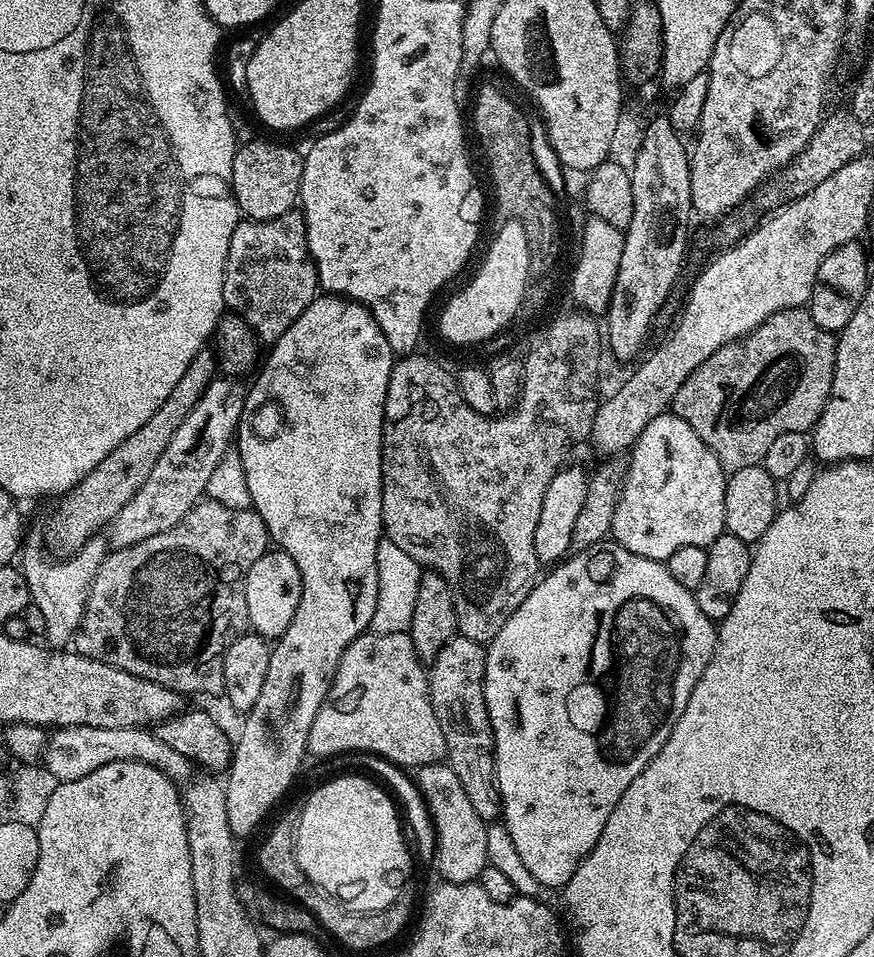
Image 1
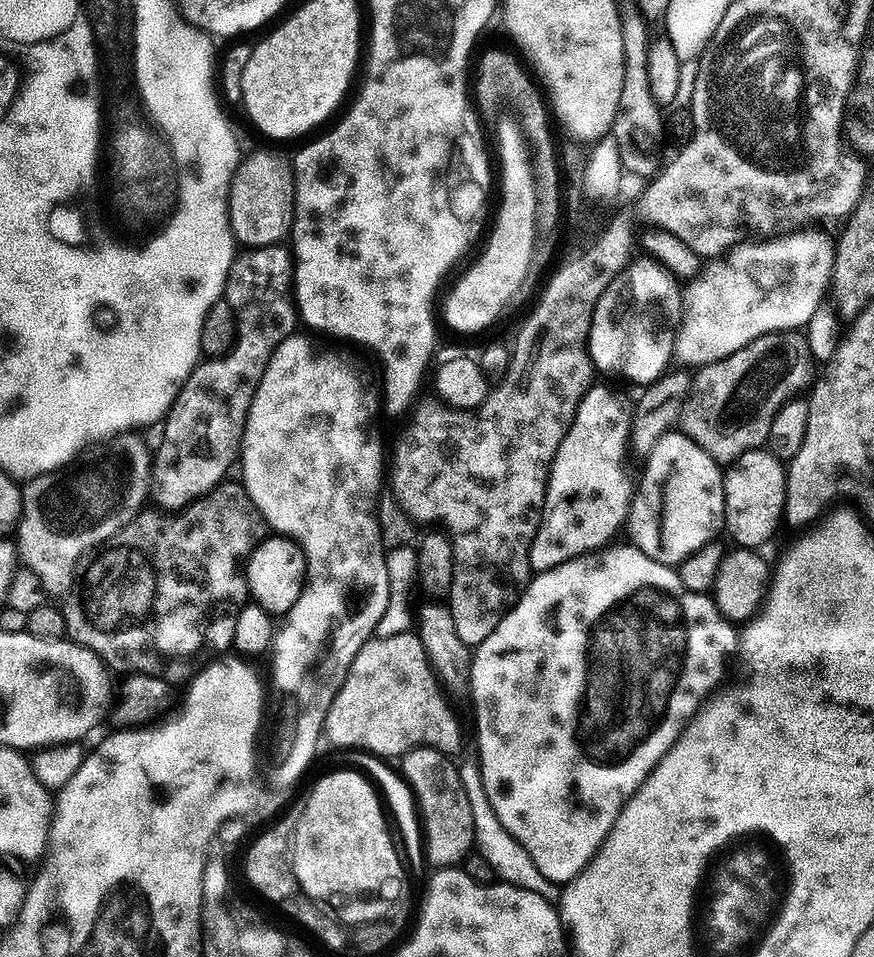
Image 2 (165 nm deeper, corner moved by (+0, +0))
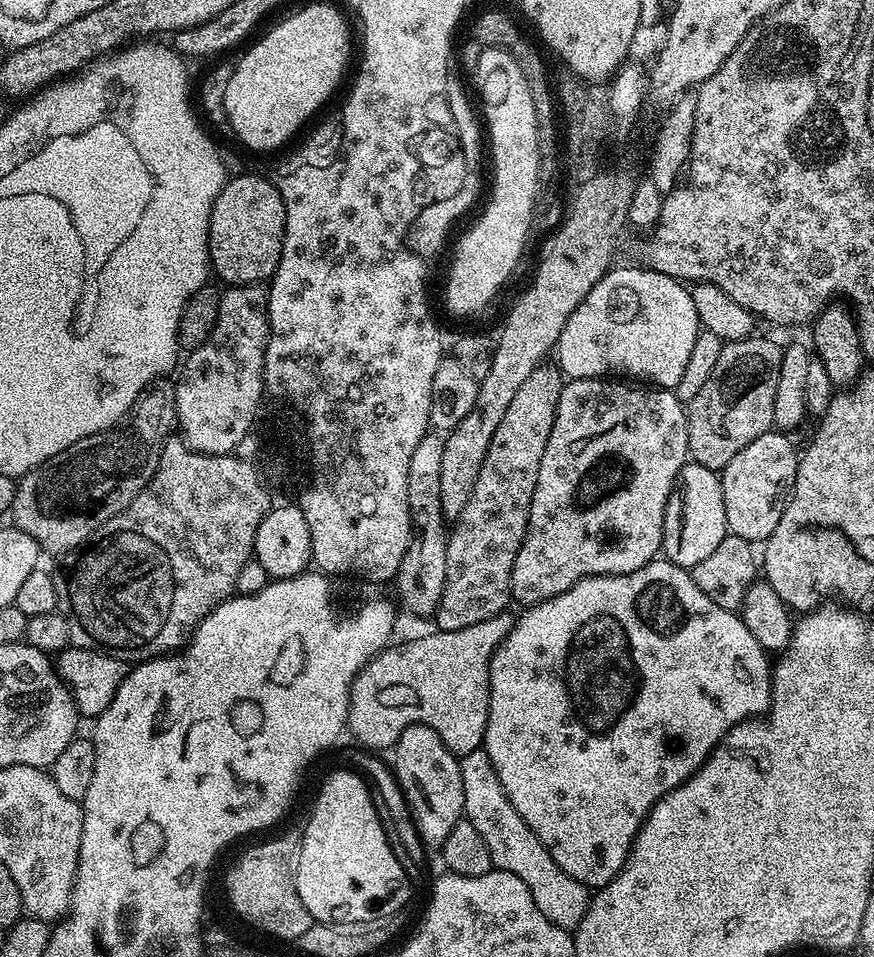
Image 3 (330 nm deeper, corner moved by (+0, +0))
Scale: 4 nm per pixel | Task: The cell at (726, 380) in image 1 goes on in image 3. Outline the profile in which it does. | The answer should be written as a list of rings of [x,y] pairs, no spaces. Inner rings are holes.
[[[753,334],[745,340],[729,340],[706,386],[687,405],[688,451],[695,463],[723,470],[754,438],[773,431],[774,398],[777,393],[779,367],[782,366],[781,345]]]

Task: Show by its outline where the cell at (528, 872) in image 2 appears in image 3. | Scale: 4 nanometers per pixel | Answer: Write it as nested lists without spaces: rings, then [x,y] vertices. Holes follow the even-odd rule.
[[[483,747],[476,748],[470,754],[459,757],[462,770],[462,802],[464,803],[464,819],[478,830],[482,842],[490,849],[493,869],[514,874],[514,878],[522,878],[526,890],[530,890],[530,898],[534,898],[534,906],[554,922],[554,926],[574,930],[582,922],[588,909],[590,889],[587,884],[578,882],[542,846],[542,842],[522,822],[518,810],[510,806],[510,798],[502,790],[502,782],[498,782],[498,774],[494,770],[494,762],[490,762],[488,753]]]

